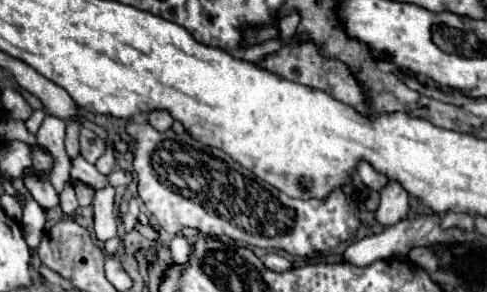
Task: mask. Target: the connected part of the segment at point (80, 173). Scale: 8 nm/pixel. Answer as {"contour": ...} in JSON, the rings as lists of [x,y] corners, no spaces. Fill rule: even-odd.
{"contour":[[[78,155],[71,161],[70,176],[89,184],[95,190],[106,186],[106,176],[98,172],[93,164]]]}

